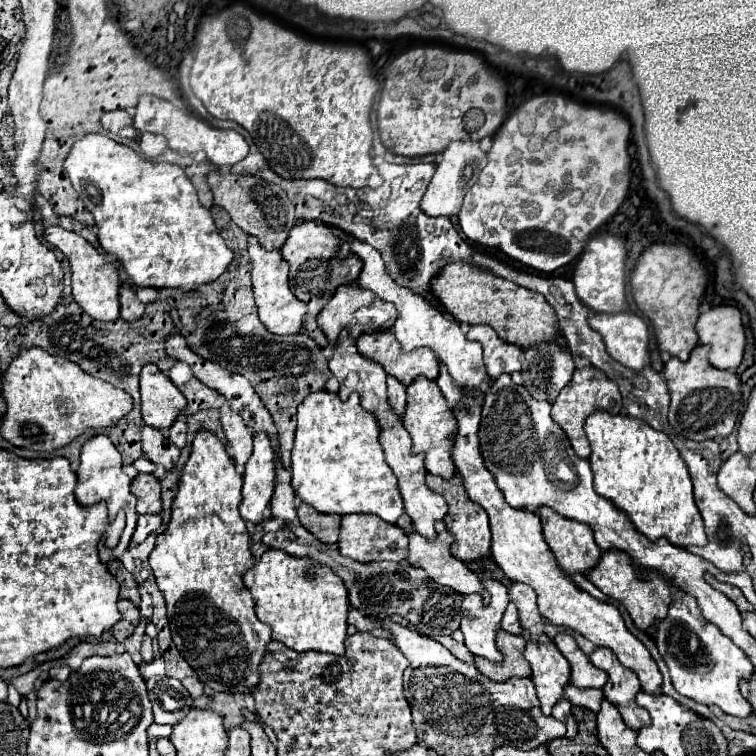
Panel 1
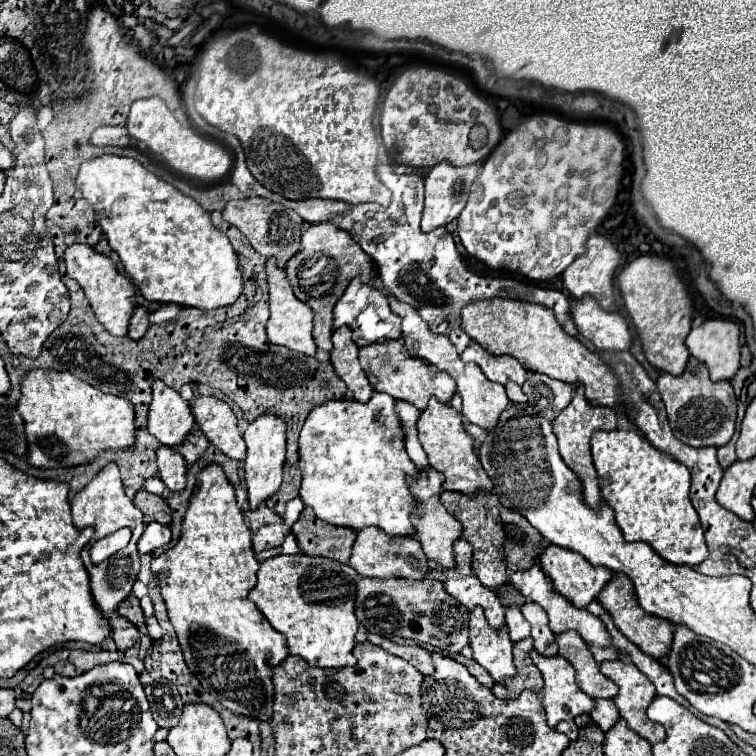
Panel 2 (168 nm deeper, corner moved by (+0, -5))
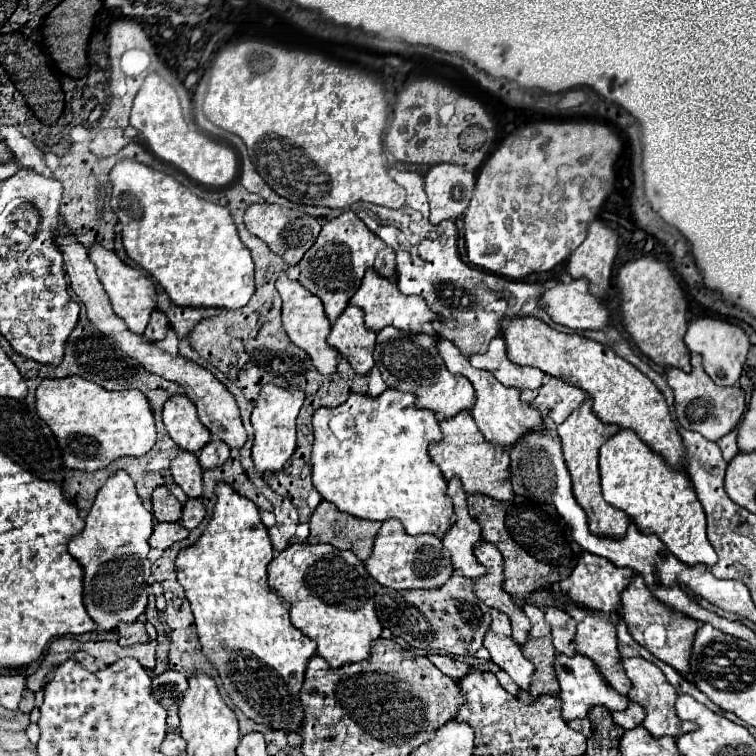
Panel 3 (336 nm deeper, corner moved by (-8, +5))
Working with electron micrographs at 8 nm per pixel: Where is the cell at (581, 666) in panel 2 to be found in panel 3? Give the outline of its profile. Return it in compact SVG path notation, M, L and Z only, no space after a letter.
M587 614L583 622L577 624L577 650L579 654L591 658L605 680L617 690L627 694L631 680L623 672L621 654L617 648L617 632L611 620L597 614Z

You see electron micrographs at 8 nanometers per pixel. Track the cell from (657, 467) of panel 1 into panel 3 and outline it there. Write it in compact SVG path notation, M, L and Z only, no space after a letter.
M621 430L619 434L611 436L607 444L601 446L599 472L601 472L601 490L605 502L623 510L643 534L655 534L683 564L713 566L717 562L717 554L707 540L705 512L701 508L701 502L697 500L693 482L685 472L675 472L673 468L669 468L665 460L657 452L653 452L645 442L641 442L633 430Z

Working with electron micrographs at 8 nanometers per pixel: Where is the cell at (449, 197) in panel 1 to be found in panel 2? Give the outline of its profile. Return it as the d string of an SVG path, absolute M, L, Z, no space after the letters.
M441 162L431 168L431 172L425 178L425 208L423 208L423 216L421 216L423 232L431 232L439 226L445 226L461 214L461 210L467 202L467 196L469 196L469 186L479 176L479 170L481 170L481 162L467 164L461 168L453 166L451 162Z

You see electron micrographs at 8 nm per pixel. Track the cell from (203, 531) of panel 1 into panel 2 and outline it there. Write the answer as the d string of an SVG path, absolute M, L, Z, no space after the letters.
M207 464L197 474L193 496L181 522L181 536L177 544L161 556L151 560L151 572L159 580L161 596L167 606L169 622L177 632L187 668L199 678L203 690L213 694L227 710L255 720L271 720L273 706L273 666L283 662L289 654L285 636L269 626L267 618L247 598L257 582L259 562L251 546L251 530L235 500L235 488L227 480L221 464Z

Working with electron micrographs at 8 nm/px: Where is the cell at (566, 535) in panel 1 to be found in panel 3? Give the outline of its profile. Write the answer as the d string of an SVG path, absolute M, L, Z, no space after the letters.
M585 552L579 560L575 570L571 572L571 576L567 580L561 580L561 592L569 596L571 602L585 606L587 610L595 610L595 612L619 612L621 610L621 592L631 584L635 572L631 568L619 568L615 564L611 564L607 558L595 556Z

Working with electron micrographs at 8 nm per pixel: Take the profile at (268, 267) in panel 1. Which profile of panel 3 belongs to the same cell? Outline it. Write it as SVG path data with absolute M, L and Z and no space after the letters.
M285 272L279 274L277 278L277 292L281 294L283 300L283 328L287 332L287 336L291 338L291 342L299 348L303 348L311 360L313 366L319 370L319 374L333 374L337 370L337 362L339 362L339 352L327 344L327 334L331 330L331 322L327 320L327 314L323 310L323 302L313 296L311 292L307 292L299 282L291 282L287 278Z

